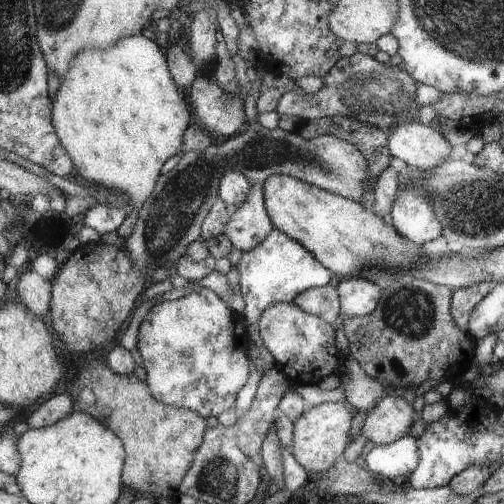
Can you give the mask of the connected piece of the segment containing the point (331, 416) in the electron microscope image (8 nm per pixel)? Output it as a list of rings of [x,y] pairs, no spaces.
[[[348,400],[321,403],[293,424],[293,456],[309,474],[321,474],[341,460],[351,442],[351,420],[355,418],[355,409]]]

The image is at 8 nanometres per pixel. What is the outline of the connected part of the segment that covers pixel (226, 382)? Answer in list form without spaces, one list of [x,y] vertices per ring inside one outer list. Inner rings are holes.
[[[198,287],[190,294],[185,295],[180,299],[166,300],[154,305],[144,316],[137,334],[137,348],[142,356],[142,363],[144,366],[142,376],[151,389],[153,396],[168,405],[195,411],[205,418],[211,418],[211,416],[219,418],[225,410],[234,408],[239,390],[249,382],[249,376],[251,376],[251,366],[249,366],[249,358],[247,357],[249,342],[244,339],[244,326],[241,320],[242,318],[232,311],[229,306],[227,306],[227,303],[216,292],[205,287]]]

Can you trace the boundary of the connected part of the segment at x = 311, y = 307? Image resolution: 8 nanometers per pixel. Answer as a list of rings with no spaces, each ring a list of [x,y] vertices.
[[[336,281],[325,286],[307,289],[295,298],[294,303],[308,313],[321,316],[327,322],[340,322],[342,304],[340,303]]]

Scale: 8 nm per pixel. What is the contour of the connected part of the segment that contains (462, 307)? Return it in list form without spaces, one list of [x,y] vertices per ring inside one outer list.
[[[495,282],[479,283],[473,286],[456,289],[453,292],[451,314],[461,330],[470,328],[470,315],[475,307],[493,290]]]

